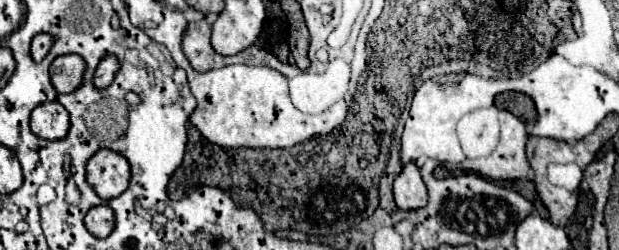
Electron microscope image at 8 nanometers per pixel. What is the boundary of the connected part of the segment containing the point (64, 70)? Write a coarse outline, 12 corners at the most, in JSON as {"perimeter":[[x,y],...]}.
{"perimeter":[[79,54],[51,64],[51,82],[59,94],[77,90],[85,70]]}

